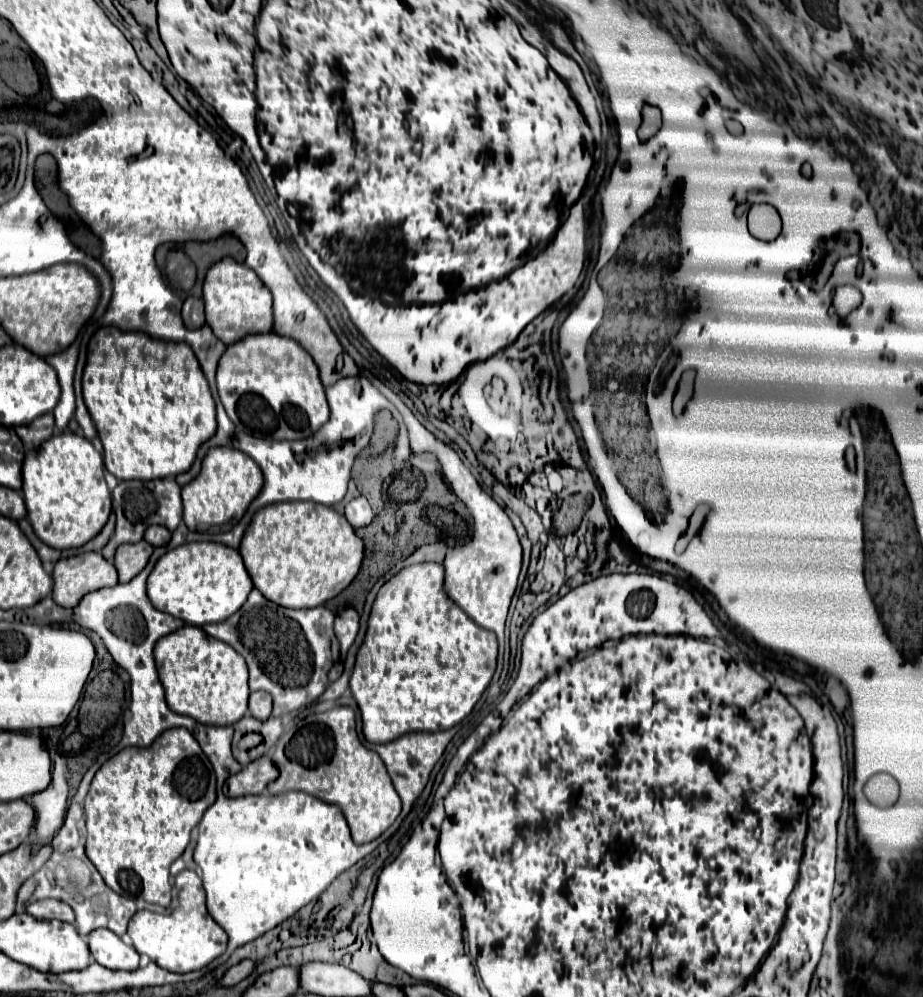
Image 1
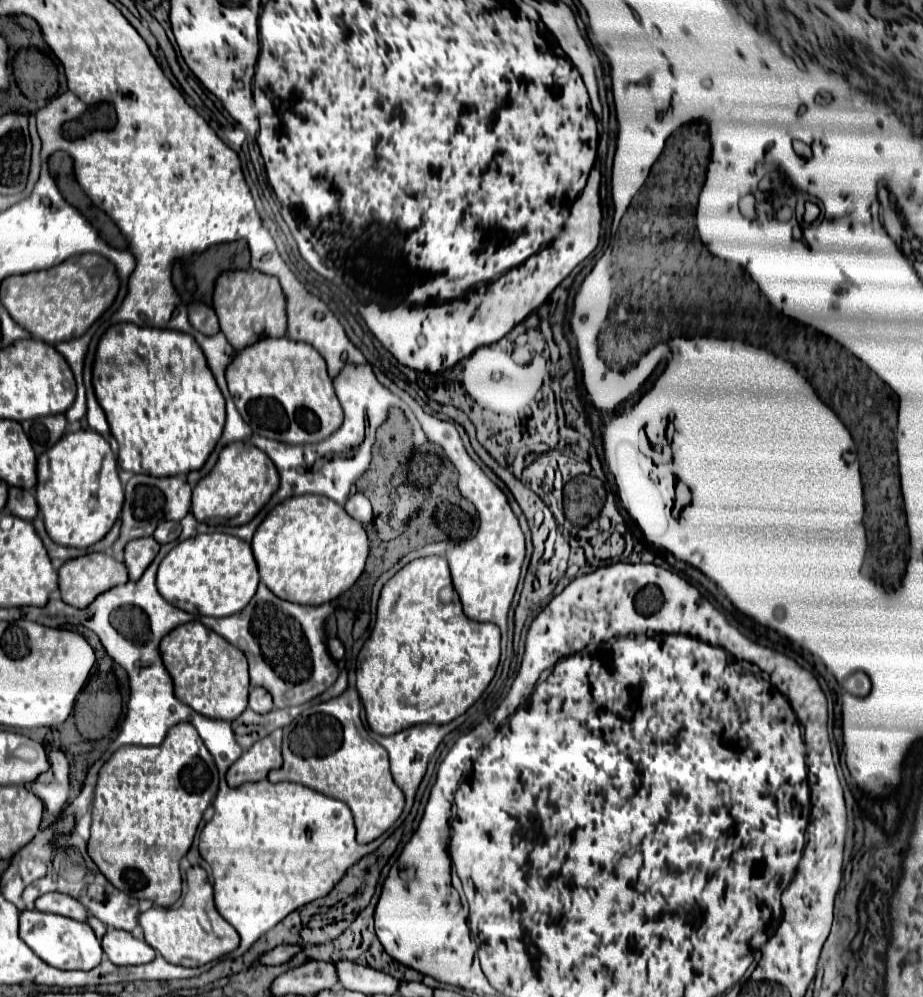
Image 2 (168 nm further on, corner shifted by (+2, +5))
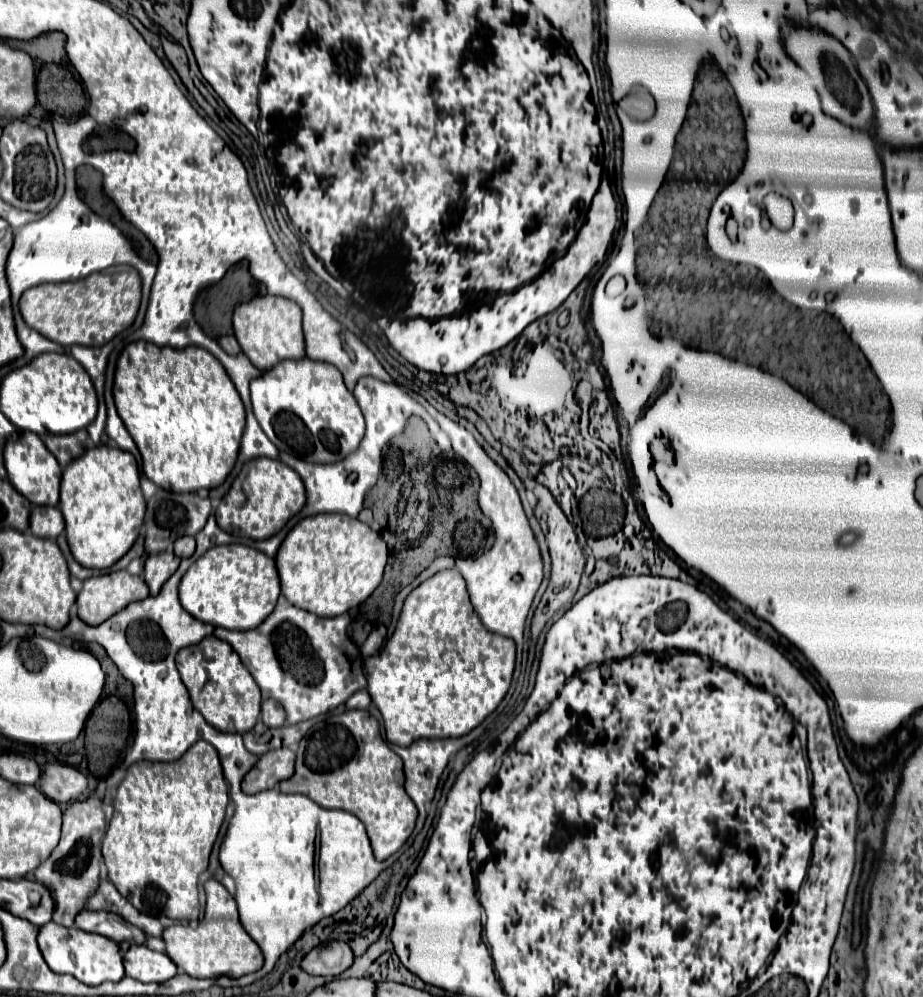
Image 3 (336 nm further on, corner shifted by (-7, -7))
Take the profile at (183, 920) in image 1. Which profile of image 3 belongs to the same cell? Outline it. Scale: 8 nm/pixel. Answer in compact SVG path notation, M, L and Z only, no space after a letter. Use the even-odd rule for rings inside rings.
M217 880L205 882L205 914L197 928L185 924L173 924L163 930L163 942L167 956L173 964L193 978L219 978L231 976L239 978L243 974L251 974L263 966L263 954L253 938L243 930L237 914L237 906L233 896L225 890L225 886Z

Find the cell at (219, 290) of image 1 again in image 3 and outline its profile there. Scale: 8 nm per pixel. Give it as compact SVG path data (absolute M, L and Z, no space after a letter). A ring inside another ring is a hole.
M255 296L249 302L241 302L233 312L233 330L235 338L243 350L243 354L257 366L259 370L269 370L281 360L287 358L303 358L303 330L301 330L301 308L281 296Z

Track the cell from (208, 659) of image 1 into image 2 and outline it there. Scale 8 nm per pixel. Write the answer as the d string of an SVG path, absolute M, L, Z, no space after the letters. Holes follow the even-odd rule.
M194 620L172 630L160 644L166 670L174 680L174 690L184 704L208 718L234 720L248 706L248 662L244 654L222 636Z

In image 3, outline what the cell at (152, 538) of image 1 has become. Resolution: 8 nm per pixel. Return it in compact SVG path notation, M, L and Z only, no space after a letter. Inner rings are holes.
M181 536L173 544L173 550L179 558L189 558L195 552L195 538L193 536Z

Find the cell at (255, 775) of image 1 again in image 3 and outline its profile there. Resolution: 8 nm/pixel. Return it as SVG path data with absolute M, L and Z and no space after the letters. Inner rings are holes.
M289 748L271 750L269 754L263 754L257 764L245 774L241 782L241 790L245 794L257 794L263 790L271 790L281 780L289 778L293 774L295 766L295 752Z

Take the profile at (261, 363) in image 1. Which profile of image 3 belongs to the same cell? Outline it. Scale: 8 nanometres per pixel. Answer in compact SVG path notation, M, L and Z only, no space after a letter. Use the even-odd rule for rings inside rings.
M309 358L281 360L277 366L253 378L249 390L253 414L265 436L281 452L305 462L339 462L357 448L365 434L357 400L345 388L337 368L327 362Z

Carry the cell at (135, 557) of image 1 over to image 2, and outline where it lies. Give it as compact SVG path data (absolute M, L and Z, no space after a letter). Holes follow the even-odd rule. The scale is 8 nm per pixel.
M150 536L150 538L140 538L132 540L126 550L124 550L124 562L130 574L130 580L136 582L144 574L144 570L150 566L150 562L156 558L160 550L160 544Z

